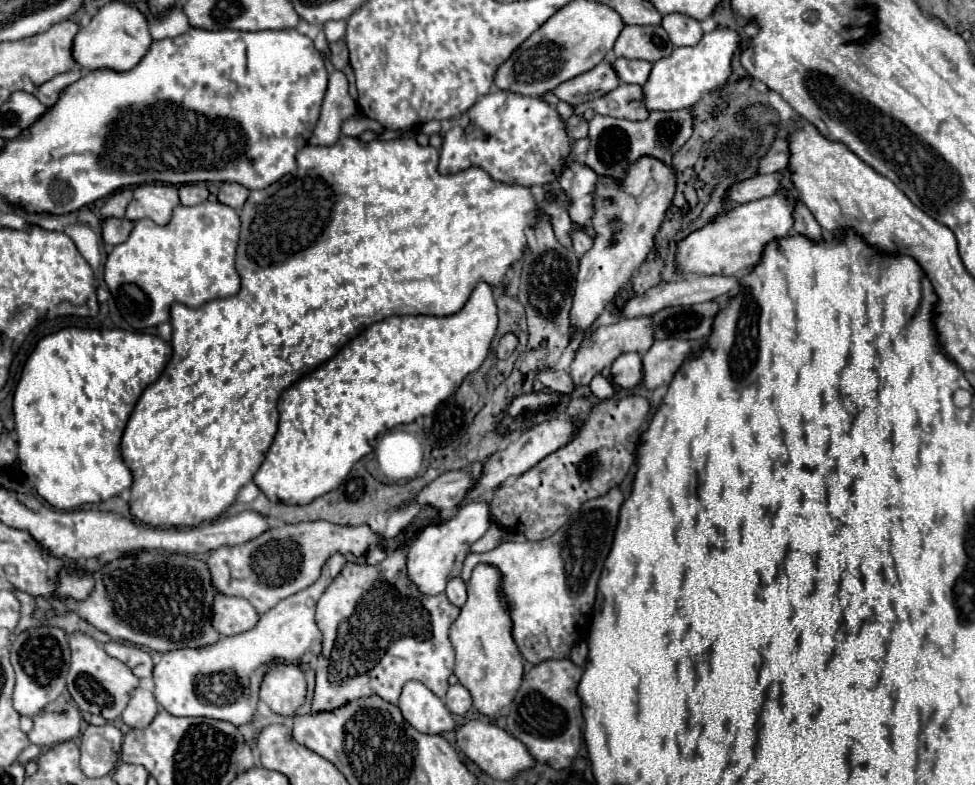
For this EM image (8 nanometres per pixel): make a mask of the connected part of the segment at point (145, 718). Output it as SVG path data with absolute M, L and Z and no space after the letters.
M139 687L133 691L131 701L129 701L127 709L123 711L123 721L131 729L145 729L157 713L159 713L159 705L157 705L153 693Z

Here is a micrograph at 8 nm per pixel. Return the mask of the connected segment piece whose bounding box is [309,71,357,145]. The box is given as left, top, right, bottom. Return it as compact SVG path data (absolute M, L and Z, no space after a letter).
M333 71L329 75L329 87L323 99L321 117L309 139L311 145L333 145L341 137L341 123L353 117L357 103L349 97L347 77L343 71Z

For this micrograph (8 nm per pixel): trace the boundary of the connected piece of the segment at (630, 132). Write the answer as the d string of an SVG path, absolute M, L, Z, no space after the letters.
M693 109L679 111L649 111L645 121L627 121L605 115L595 115L589 121L589 139L591 147L585 155L585 165L593 169L599 177L611 177L621 183L629 165L641 157L655 157L665 165L671 165L673 155L687 143L693 133Z

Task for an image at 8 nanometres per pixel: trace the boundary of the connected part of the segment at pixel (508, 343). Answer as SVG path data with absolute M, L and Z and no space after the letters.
M507 333L507 335L503 335L501 339L499 339L499 345L497 345L497 357L499 359L507 359L513 351L515 351L515 347L517 347L517 337L513 335L513 333Z

